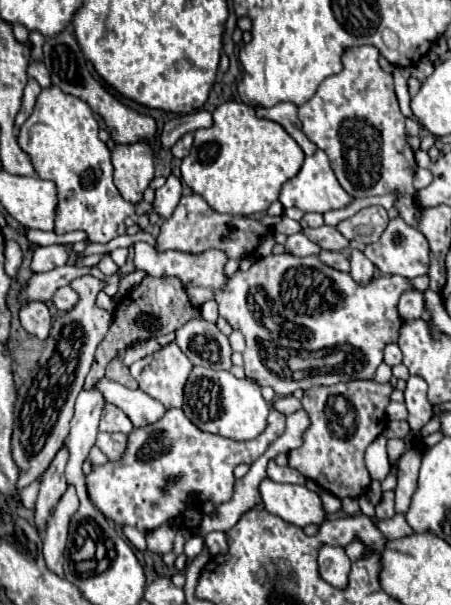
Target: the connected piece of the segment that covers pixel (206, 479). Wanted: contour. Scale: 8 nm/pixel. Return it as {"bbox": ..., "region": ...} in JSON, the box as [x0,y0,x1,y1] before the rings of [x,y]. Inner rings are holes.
{"bbox":[87,408,285,534],"region":[[[171,408],[159,422],[137,428],[129,434],[127,452],[119,462],[95,466],[87,476],[89,498],[115,524],[135,526],[143,534],[179,514],[183,516],[185,526],[193,530],[199,526],[203,512],[211,512],[213,506],[231,500],[235,484],[233,470],[239,464],[253,464],[265,452],[265,444],[283,434],[285,418],[285,414],[273,408],[269,414],[269,426],[261,436],[249,442],[235,442],[217,434],[201,432],[179,408]],[[171,476],[181,476],[181,482],[169,484],[167,478]]]}

